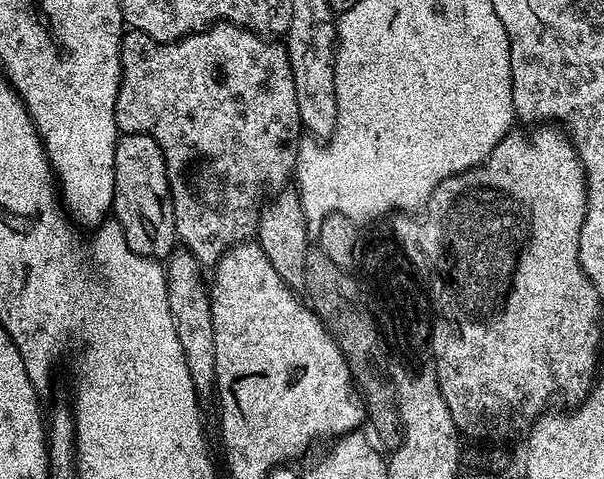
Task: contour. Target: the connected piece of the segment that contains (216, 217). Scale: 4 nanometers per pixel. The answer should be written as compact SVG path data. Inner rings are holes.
M219 22L206 29L187 34L176 42L156 42L138 30L129 30L121 40L121 83L115 100L115 124L121 134L146 134L159 144L165 154L165 167L169 169L169 199L173 202L173 219L180 245L197 257L202 267L212 267L232 246L248 242L256 235L261 224L261 212L265 190L277 192L294 177L297 168L297 152L303 145L303 127L299 116L299 100L295 96L295 80L291 76L289 54L284 45L253 33L232 22Z

